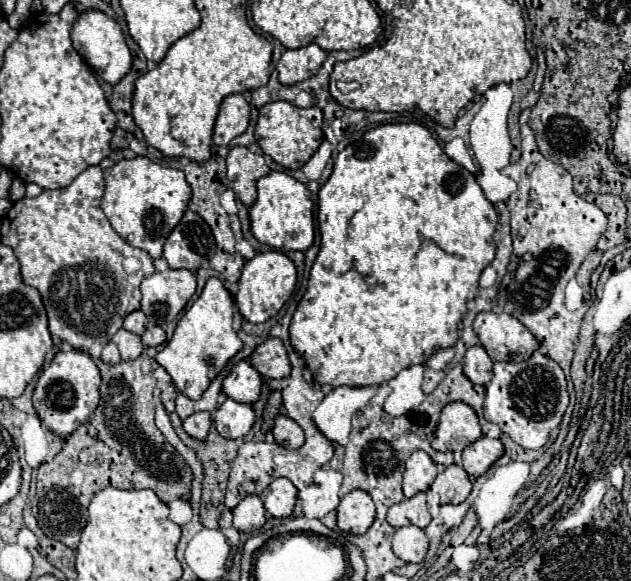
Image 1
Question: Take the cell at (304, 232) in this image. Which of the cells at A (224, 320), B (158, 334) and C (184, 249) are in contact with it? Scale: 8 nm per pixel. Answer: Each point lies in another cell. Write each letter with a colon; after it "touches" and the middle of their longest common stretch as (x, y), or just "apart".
A: apart
B: apart
C: apart

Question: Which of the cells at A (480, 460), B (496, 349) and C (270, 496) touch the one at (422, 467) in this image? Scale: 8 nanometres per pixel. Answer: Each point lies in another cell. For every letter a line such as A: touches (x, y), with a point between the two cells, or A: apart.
A: apart
B: apart
C: apart

